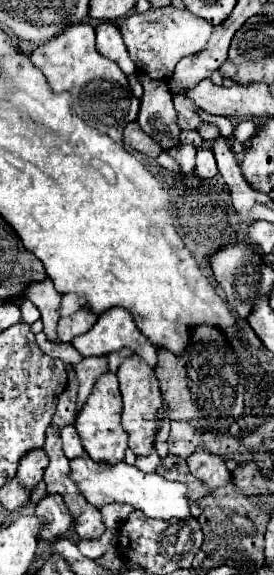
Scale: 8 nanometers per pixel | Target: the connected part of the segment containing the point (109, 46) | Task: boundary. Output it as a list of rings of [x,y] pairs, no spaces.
[[[102,22],[96,26],[96,48],[102,56],[114,60],[122,72],[126,76],[134,74],[136,68],[134,68],[134,62],[130,60],[124,44],[122,44],[122,36],[120,36],[120,30],[116,24],[110,24],[110,22]]]

